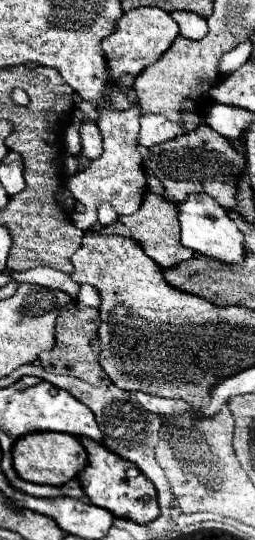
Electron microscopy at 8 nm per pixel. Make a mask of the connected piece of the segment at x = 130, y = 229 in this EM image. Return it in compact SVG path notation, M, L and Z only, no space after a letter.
M147 192L143 198L141 208L131 214L131 216L119 216L117 224L105 226L101 230L87 230L87 234L117 234L117 236L125 236L125 238L133 238L149 258L153 258L161 268L175 268L175 264L181 264L183 260L189 260L195 252L187 250L181 242L179 242L179 220L177 220L177 206L163 200L157 194Z

